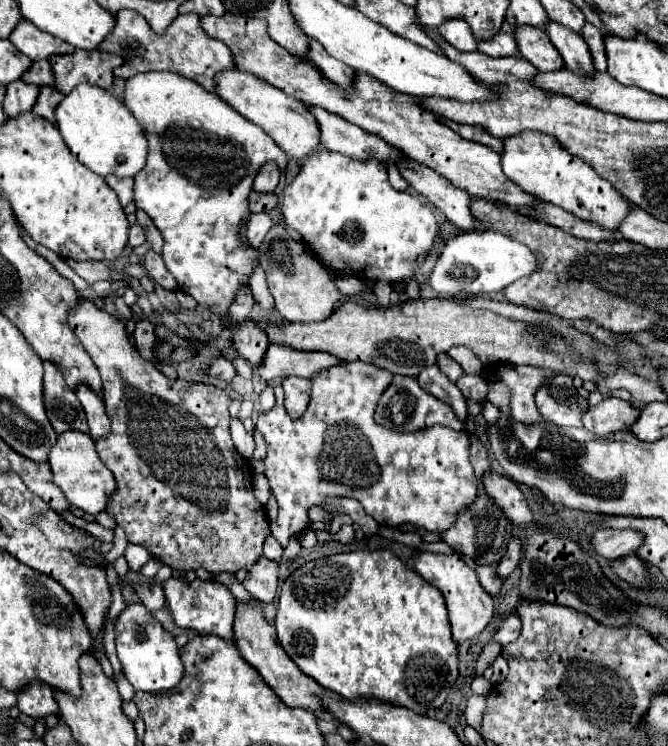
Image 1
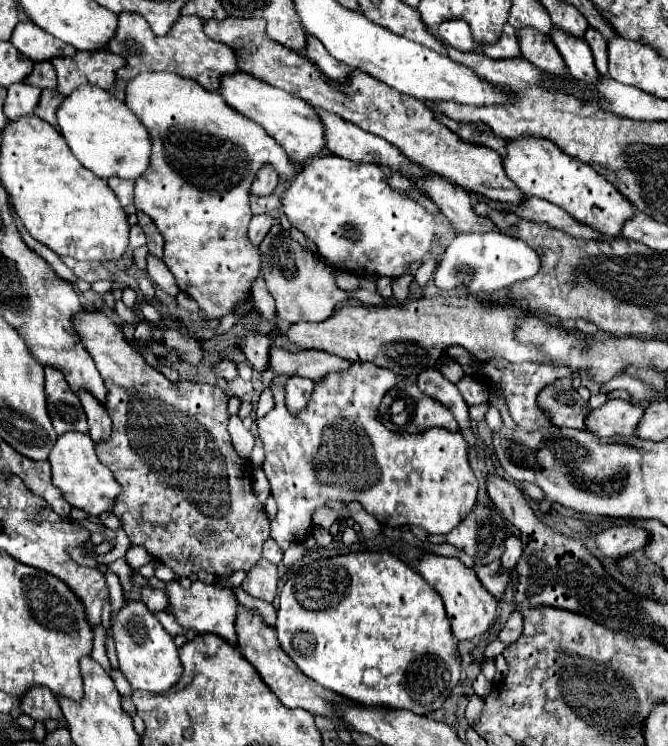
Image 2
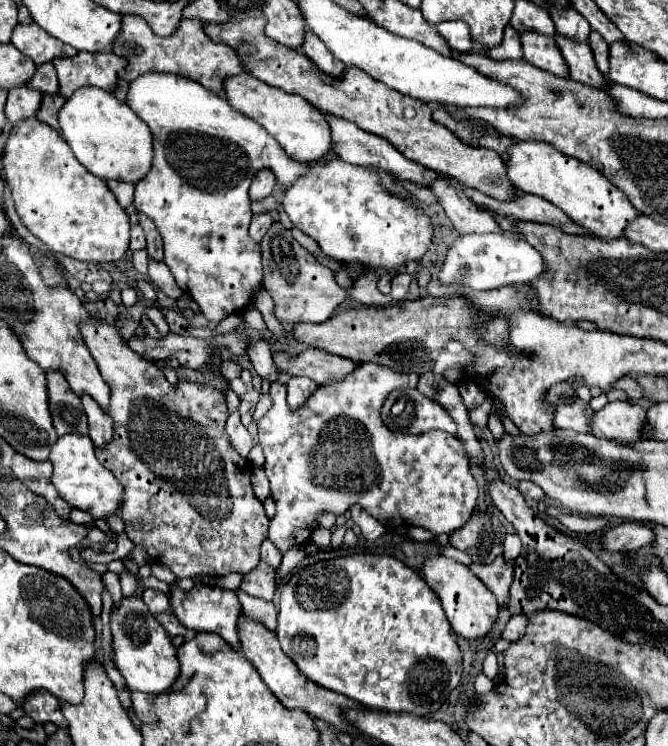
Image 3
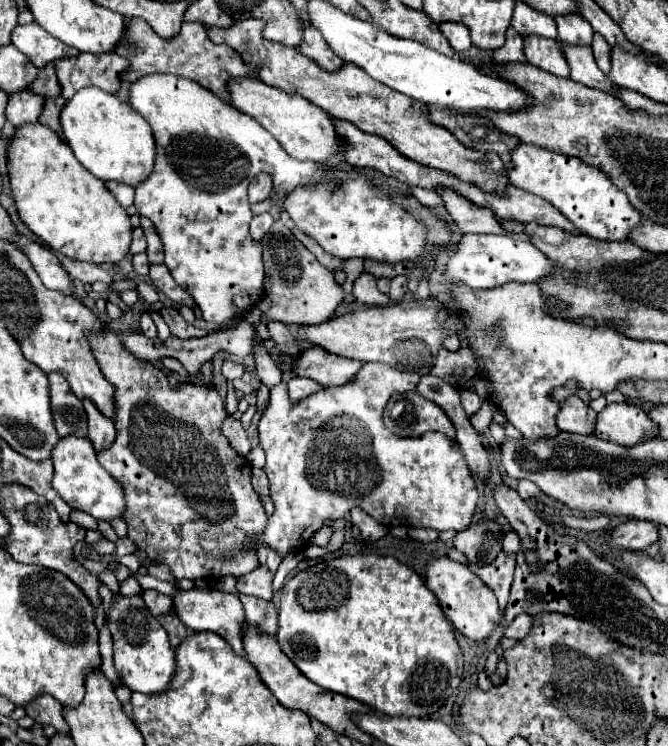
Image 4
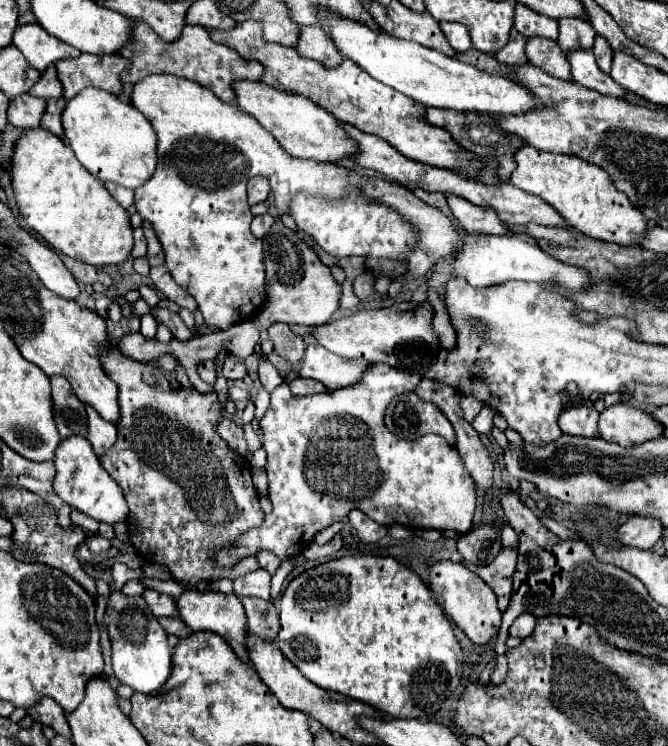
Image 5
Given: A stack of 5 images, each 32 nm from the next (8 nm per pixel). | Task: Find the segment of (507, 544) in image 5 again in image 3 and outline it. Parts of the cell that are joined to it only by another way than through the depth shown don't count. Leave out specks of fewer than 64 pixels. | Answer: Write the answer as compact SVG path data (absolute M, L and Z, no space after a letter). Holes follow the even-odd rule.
M508 534L506 540L504 540L504 560L508 564L512 564L522 552L522 544L520 544L520 538L516 534Z

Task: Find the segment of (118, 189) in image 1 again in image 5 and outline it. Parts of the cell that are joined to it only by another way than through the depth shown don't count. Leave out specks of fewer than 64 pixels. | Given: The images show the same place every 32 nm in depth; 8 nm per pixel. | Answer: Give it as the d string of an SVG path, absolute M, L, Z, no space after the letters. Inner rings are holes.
M104 184L108 188L108 192L118 200L118 204L122 208L130 208L134 204L134 190L130 188L120 188L118 184Z

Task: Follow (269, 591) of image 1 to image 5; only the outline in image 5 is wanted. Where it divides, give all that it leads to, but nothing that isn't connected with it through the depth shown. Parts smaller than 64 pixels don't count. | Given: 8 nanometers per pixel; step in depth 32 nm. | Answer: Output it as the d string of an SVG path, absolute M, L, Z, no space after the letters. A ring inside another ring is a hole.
M264 568L240 576L234 580L234 594L238 596L256 596L262 600L270 600L270 574Z

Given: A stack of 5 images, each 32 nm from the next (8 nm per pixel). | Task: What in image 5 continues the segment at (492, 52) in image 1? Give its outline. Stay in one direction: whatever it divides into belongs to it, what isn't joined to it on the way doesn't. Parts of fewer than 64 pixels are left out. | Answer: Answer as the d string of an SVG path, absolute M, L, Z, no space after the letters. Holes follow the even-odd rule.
M512 28L510 32L510 38L508 38L508 44L494 54L494 58L500 62L500 64L508 64L508 66L516 66L516 64L526 64L528 58L524 54L524 46L526 46L526 38L520 36L520 32L516 32Z

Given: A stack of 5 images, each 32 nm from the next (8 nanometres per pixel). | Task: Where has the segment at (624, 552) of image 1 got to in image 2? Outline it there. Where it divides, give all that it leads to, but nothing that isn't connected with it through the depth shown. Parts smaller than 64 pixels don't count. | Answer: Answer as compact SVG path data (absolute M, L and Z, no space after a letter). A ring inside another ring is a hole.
M612 526L606 530L600 530L596 534L596 546L604 556L622 558L628 556L648 542L648 532L636 528L636 526Z

